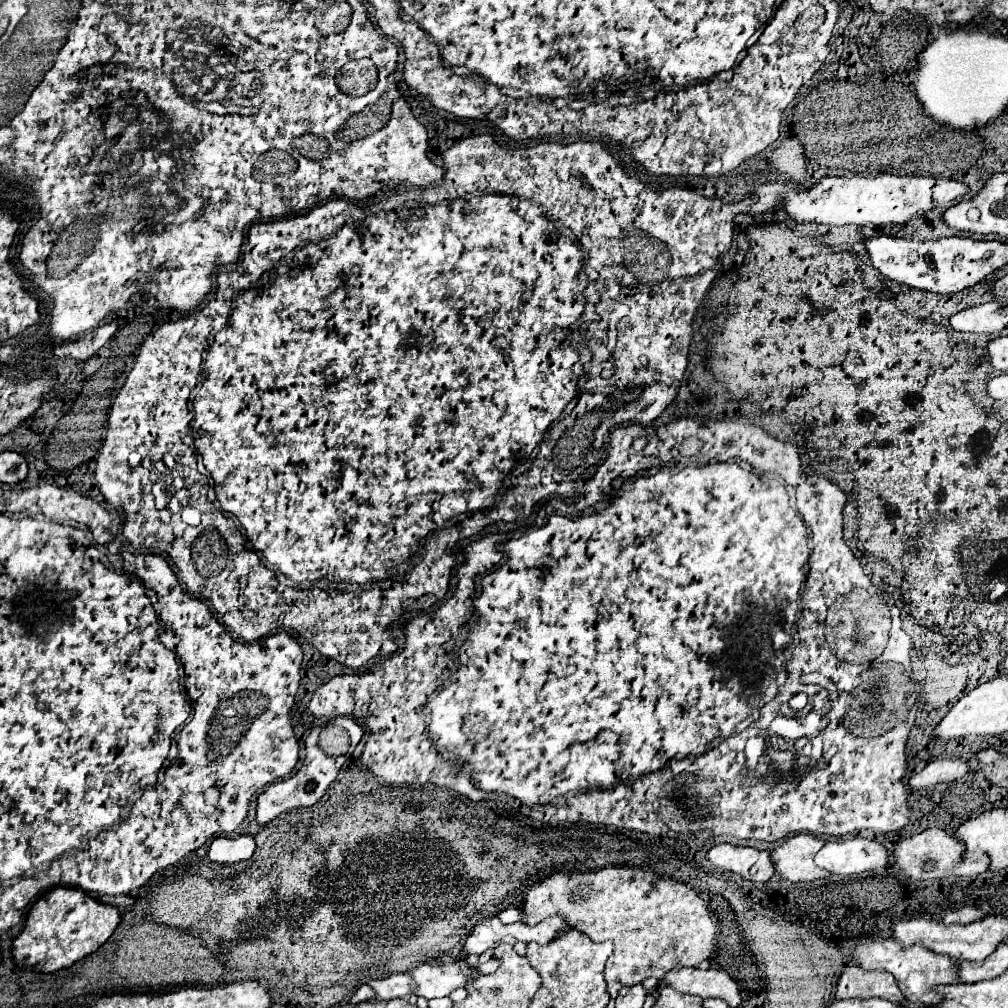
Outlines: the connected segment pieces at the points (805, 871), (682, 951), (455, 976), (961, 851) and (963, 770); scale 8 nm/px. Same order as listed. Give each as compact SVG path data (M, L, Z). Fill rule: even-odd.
M798 834L788 838L782 846L774 848L772 860L776 862L776 872L782 874L790 882L818 880L828 876L830 872L820 870L814 864L814 854L826 844L826 840L812 834Z
M608 866L596 872L586 874L554 874L538 884L534 884L528 890L528 896L524 900L524 922L526 924L538 924L550 916L560 914L562 918L568 918L570 926L584 932L590 940L612 940L614 942L614 954L606 962L606 982L608 992L612 998L618 996L618 990L624 986L640 984L644 978L654 976L658 980L664 978L674 968L684 966L696 966L702 960L706 960L714 948L716 940L716 924L712 922L702 898L692 892L682 882L676 882L672 878L660 878L652 872L640 870L640 868L628 868L628 866Z
M466 959L457 960L448 966L428 966L428 964L416 966L414 972L410 972L416 984L414 994L426 1000L448 996L454 988L460 988L464 986L464 982L468 982L468 978L462 974L462 964L468 964Z
M928 828L924 830L922 834L916 834L916 836L910 836L902 842L896 844L896 850L894 850L894 858L896 858L896 864L900 866L900 870L910 876L912 880L938 880L938 878L948 878L948 876L972 876L972 874L980 874L980 872L986 872L988 870L988 864L990 864L990 858L984 854L984 858L976 858L974 862L964 862L964 856L966 856L966 846L964 842L960 842L958 838L954 838L950 832L942 830L942 828ZM928 860L934 860L934 870L924 870L924 864Z
M938 758L932 760L922 772L914 774L908 782L912 790L932 790L940 782L954 782L968 774L970 764L962 758Z

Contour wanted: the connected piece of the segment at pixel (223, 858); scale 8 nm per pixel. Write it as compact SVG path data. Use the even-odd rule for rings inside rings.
M242 834L236 838L214 838L208 850L208 858L212 862L232 864L240 860L248 860L254 854L254 838L250 834Z

